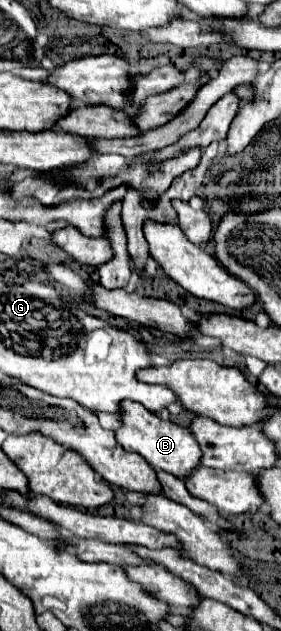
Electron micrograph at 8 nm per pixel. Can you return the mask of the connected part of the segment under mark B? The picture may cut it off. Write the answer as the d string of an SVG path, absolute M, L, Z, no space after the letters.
M125 400L121 402L121 424L115 430L117 442L131 452L141 454L153 468L167 470L169 474L175 474L179 478L187 476L187 470L195 468L199 464L199 444L195 442L193 434L187 428L181 428L169 420L161 420L157 414L149 412L139 402Z

